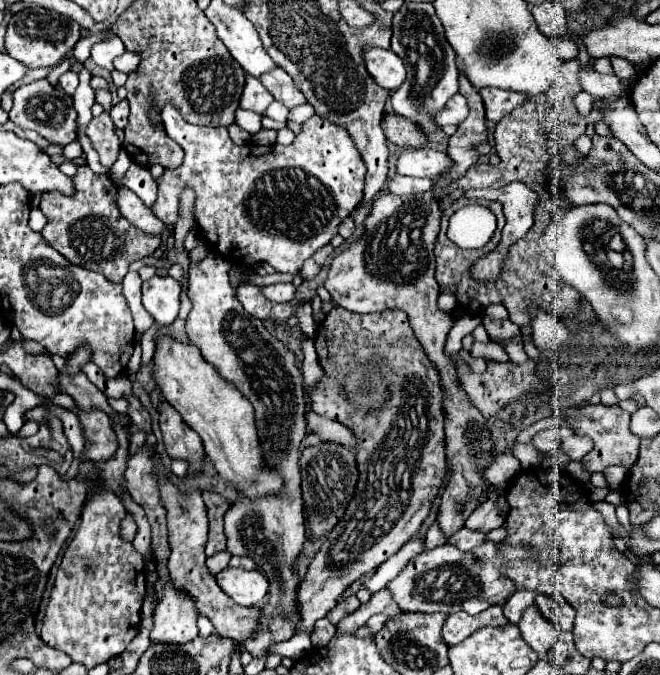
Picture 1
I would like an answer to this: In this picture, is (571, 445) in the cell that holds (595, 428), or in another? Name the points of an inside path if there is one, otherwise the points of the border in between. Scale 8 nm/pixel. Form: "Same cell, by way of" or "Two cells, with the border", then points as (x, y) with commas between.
Two cells, with the border (575, 433), (578, 436), (587, 436), (593, 440), (592, 451), (581, 461)

